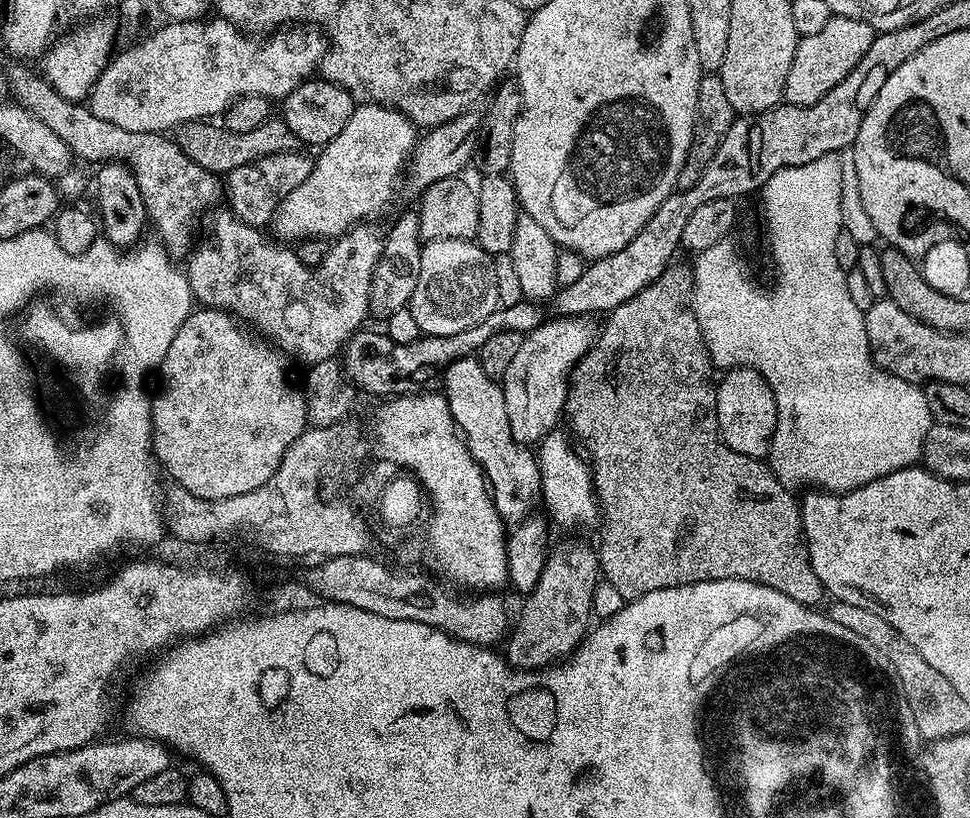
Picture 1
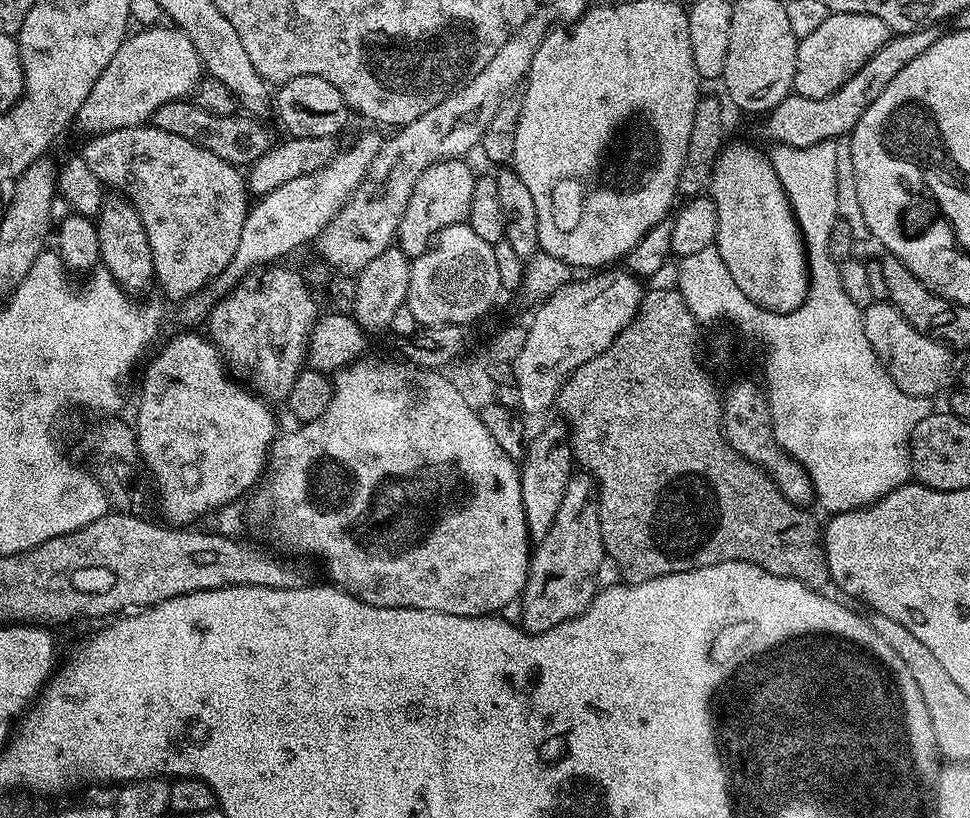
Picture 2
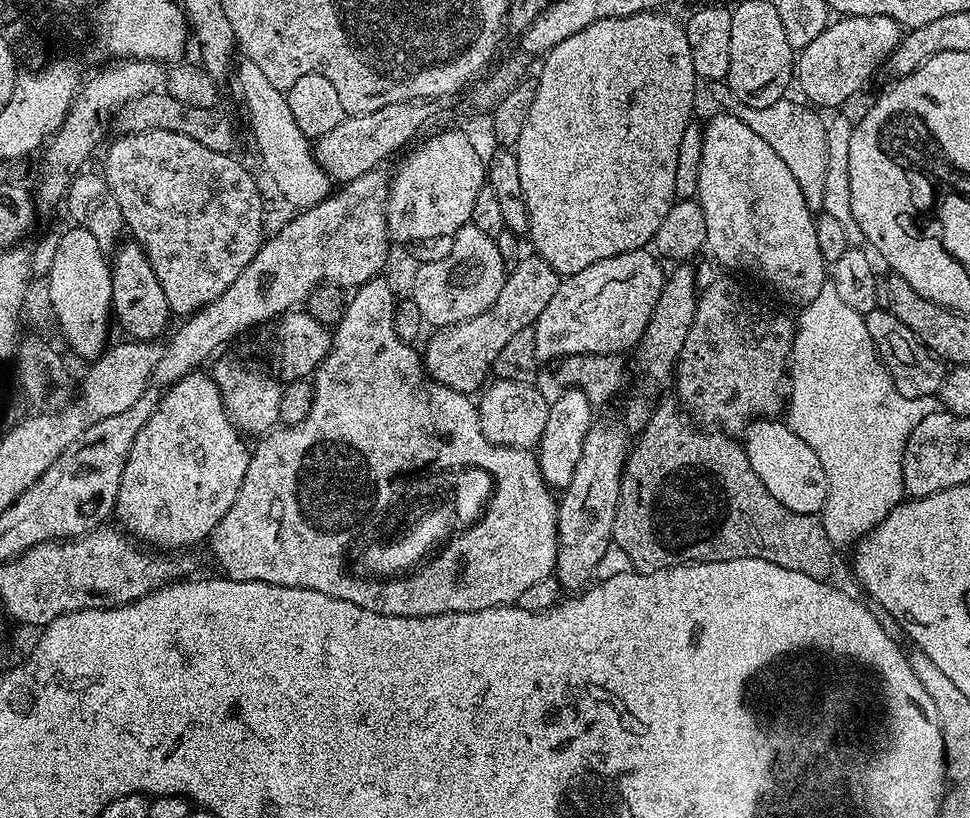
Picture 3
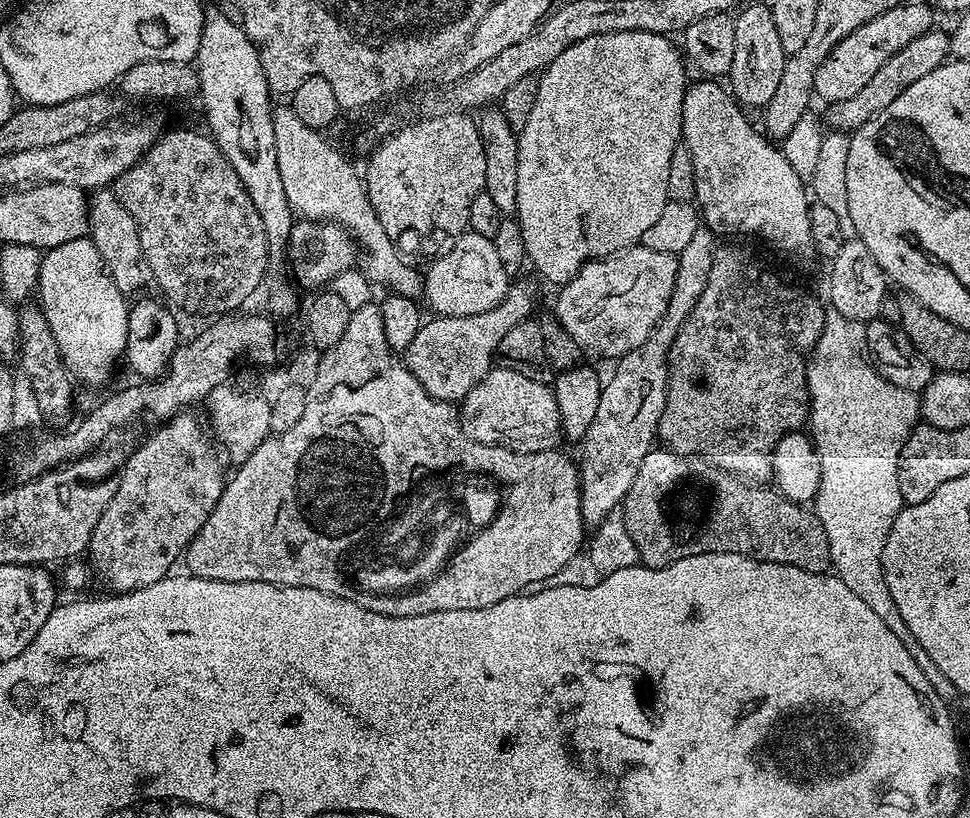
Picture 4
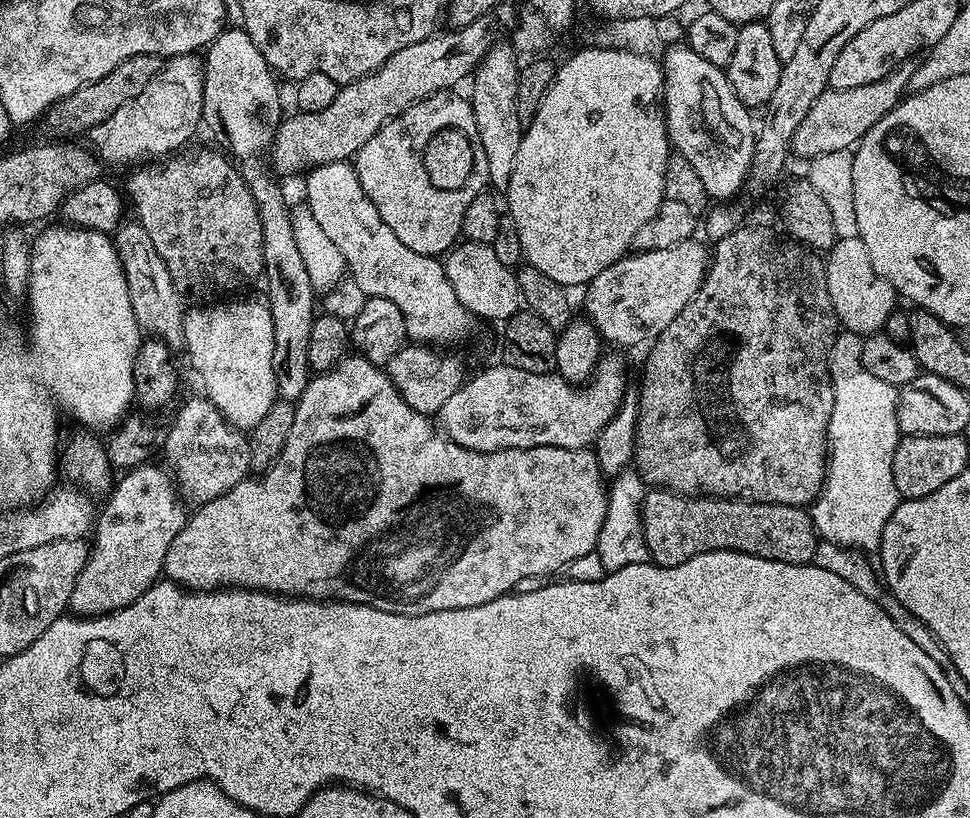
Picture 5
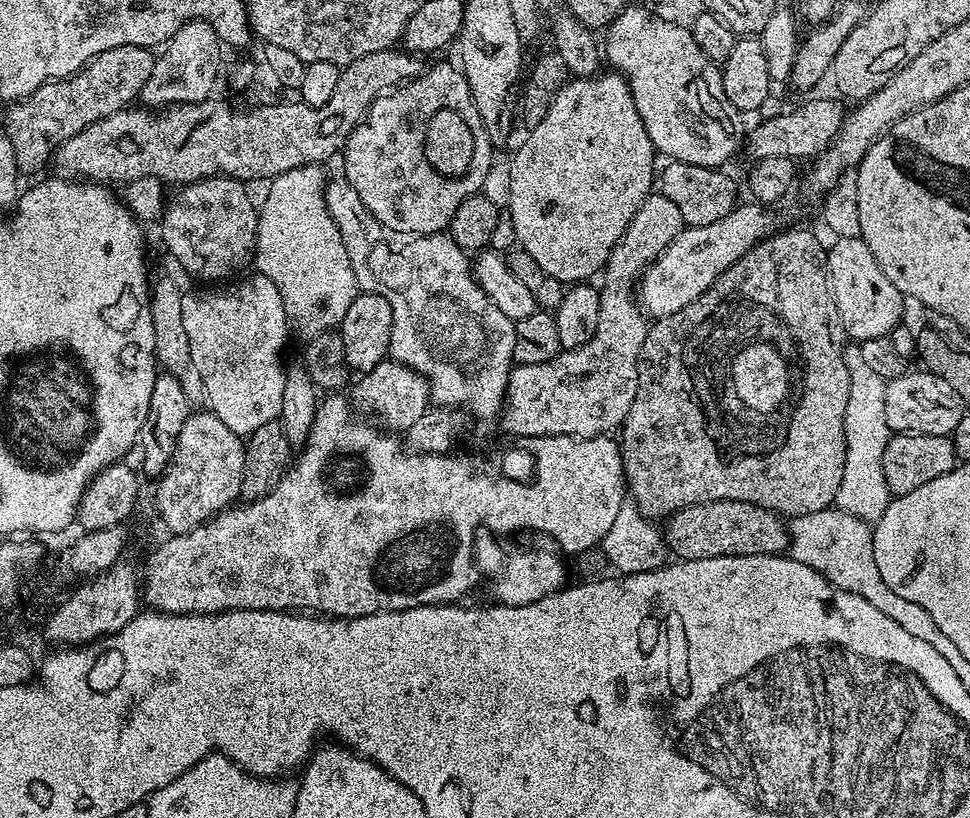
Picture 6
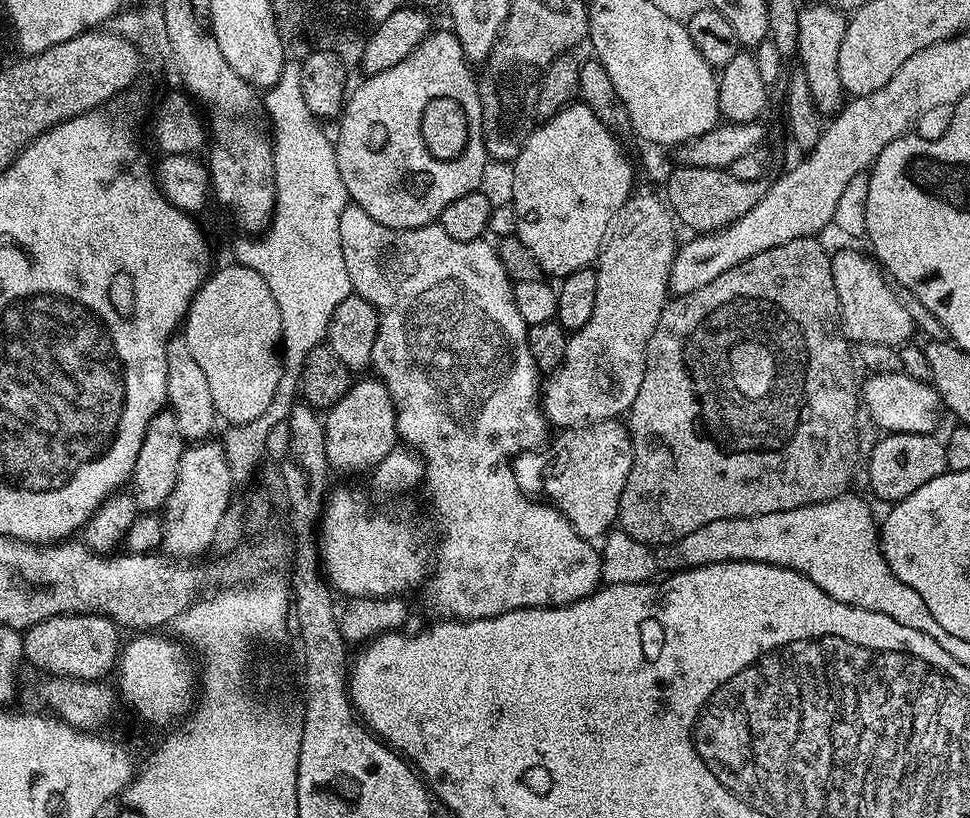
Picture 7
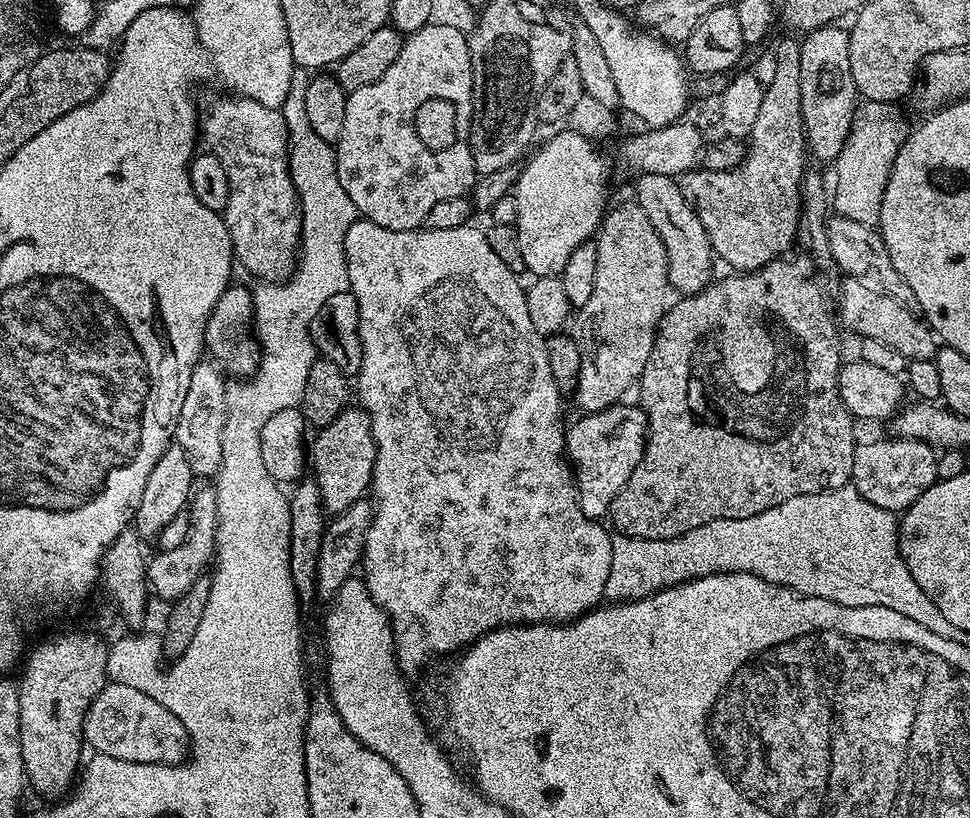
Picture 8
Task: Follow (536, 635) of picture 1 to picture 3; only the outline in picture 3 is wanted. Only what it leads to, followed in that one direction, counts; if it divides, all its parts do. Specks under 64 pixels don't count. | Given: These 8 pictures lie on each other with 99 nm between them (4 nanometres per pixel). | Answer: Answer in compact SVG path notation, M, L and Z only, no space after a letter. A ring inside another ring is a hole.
M593 423L586 434L586 442L582 442L582 458L574 469L574 478L570 478L570 486L562 490L556 510L558 550L554 576L555 579L560 579L562 587L572 588L568 590L589 587L595 567L612 544L620 479L629 451L630 436L628 440L628 432L620 424Z

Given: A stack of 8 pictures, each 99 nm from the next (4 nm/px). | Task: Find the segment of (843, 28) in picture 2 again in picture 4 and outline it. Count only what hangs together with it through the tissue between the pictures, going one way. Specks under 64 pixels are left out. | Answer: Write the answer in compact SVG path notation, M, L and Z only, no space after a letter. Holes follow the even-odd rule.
M901 2L897 8L870 18L870 22L846 34L846 38L842 38L842 42L838 42L838 46L834 46L834 50L830 50L830 54L817 66L814 74L815 95L819 99L821 96L825 105L831 106L858 94L858 90L862 90L862 86L866 86L866 82L870 82L870 78L874 78L874 74L878 74L878 70L890 58L894 58L894 54L898 54L902 46L914 42L918 34L933 31L933 9L929 8L924 4Z

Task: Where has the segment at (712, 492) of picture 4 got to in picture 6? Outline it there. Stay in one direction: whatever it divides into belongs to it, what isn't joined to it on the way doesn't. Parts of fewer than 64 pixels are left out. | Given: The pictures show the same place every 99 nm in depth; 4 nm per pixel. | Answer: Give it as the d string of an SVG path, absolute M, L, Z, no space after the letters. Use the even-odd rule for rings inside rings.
M706 502L668 517L662 535L669 553L680 560L719 556L779 556L788 546L788 524L777 513L750 502Z

